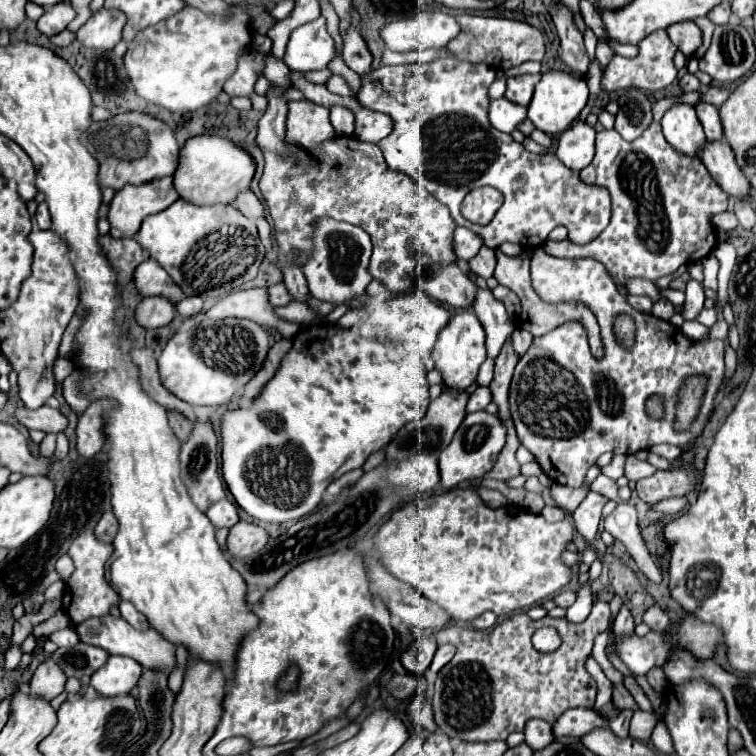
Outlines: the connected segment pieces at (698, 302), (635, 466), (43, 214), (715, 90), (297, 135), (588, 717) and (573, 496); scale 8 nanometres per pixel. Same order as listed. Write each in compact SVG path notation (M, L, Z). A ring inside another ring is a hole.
M689 280L685 294L687 294L687 300L685 300L685 308L687 310L683 312L683 318L685 320L695 320L695 316L701 312L703 302L705 302L705 292L703 292L701 282Z
M627 456L627 464L625 464L625 476L633 482L651 476L655 472L655 468L649 462L639 462L635 456Z
M41 202L41 204L37 206L37 216L35 216L35 220L37 220L37 226L39 226L41 230L49 230L49 228L51 228L49 210L47 210L47 204L45 204L45 202Z
M709 86L709 88L701 94L699 102L709 102L709 104L713 104L713 106L721 106L727 98L729 98L729 90L727 90L727 88Z
M311 100L289 102L287 116L287 140L289 144L309 148L335 136L329 122L329 110Z
M571 708L563 712L553 724L553 736L583 736L597 726L607 726L609 722L603 720L595 710L589 708Z
M551 484L551 500L559 506L559 508L563 508L565 512L573 512L579 504L581 504L581 500L587 496L587 490L575 490L575 488L565 488L565 486L561 486L561 484Z

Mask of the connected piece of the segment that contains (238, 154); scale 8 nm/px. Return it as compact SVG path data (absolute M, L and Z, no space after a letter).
M201 134L189 138L181 148L179 168L173 174L173 184L179 196L193 204L219 204L219 202L231 204L237 192L249 188L253 174L255 174L255 162L245 150L241 150L227 138Z

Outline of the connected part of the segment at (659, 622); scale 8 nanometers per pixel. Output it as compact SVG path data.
M653 604L651 608L647 608L647 612L643 614L643 622L645 622L653 632L665 632L665 630L669 630L669 626L671 626L667 614L665 614L657 604Z

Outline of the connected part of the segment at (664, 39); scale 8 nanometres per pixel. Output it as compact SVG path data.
M657 30L649 34L639 44L639 54L635 58L619 58L619 62L613 62L613 90L625 90L625 88L637 88L643 92L655 92L665 86L669 86L677 78L677 68L673 66L673 56L677 52L677 46L669 40L665 30Z

